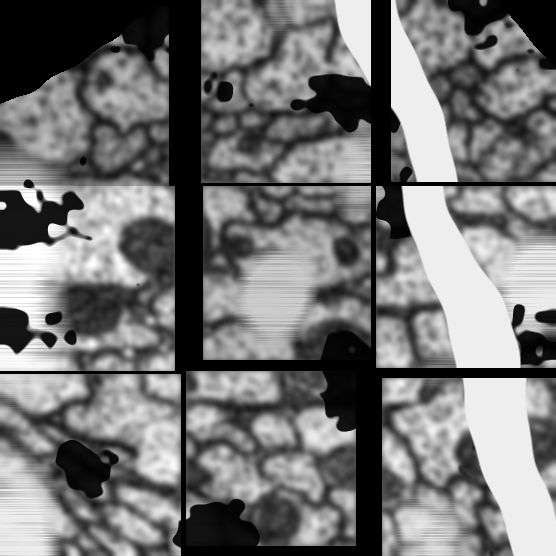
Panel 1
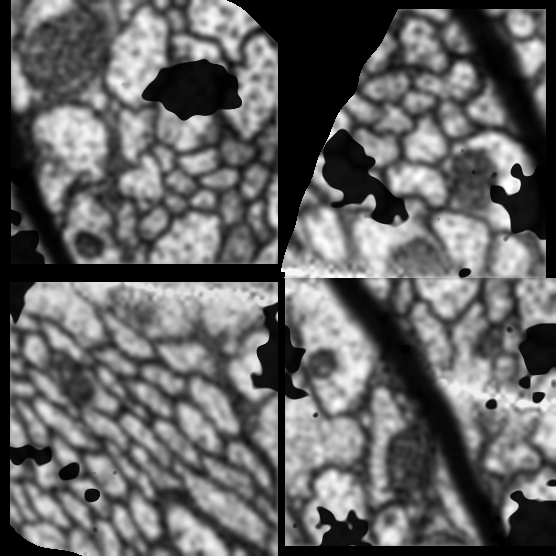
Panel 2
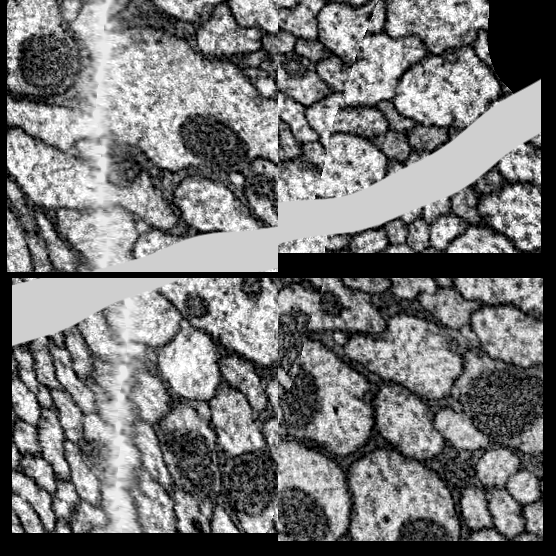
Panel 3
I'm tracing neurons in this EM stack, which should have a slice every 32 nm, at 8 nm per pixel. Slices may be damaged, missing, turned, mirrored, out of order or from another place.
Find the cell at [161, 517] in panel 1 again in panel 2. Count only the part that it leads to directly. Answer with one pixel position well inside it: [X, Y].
[208, 397]

